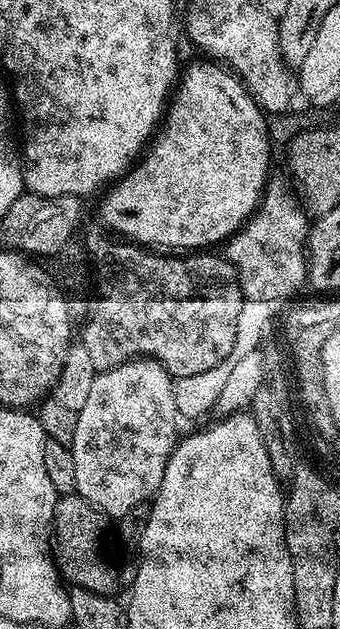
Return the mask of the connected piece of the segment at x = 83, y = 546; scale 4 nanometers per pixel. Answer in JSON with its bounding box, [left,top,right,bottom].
[53,494,119,596]

